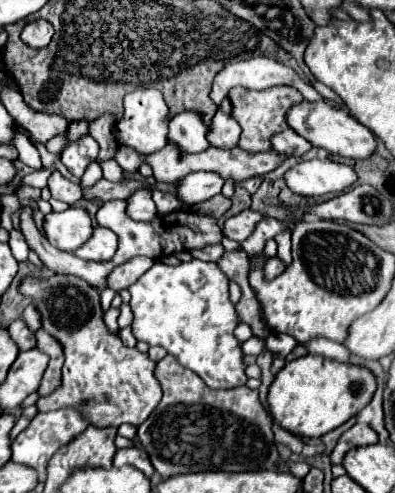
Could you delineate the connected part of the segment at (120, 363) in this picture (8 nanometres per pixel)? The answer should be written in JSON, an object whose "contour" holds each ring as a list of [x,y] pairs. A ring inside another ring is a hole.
{"contour":[[[50,275],[50,277],[24,277],[20,281],[18,291],[24,297],[30,297],[42,317],[42,329],[48,331],[64,351],[64,367],[62,367],[62,385],[48,397],[38,399],[38,411],[52,411],[60,407],[78,409],[86,421],[94,427],[120,427],[122,423],[130,423],[138,427],[158,405],[162,397],[162,389],[158,379],[154,377],[156,361],[148,357],[148,353],[140,353],[138,349],[130,349],[122,343],[118,333],[110,333],[102,321],[100,307],[100,291],[88,285],[84,279],[74,275]]]}

